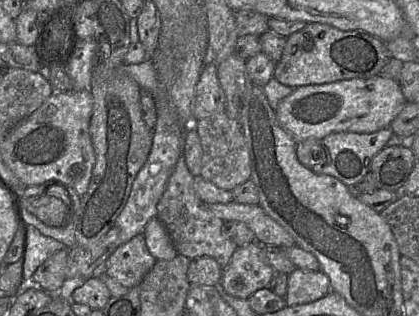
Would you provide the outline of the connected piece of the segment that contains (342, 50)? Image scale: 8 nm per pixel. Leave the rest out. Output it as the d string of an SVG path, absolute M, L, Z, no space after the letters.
M308 23L302 30L286 37L273 78L294 89L341 80L368 79L379 75L390 58L385 43L364 31L341 31L327 24Z

